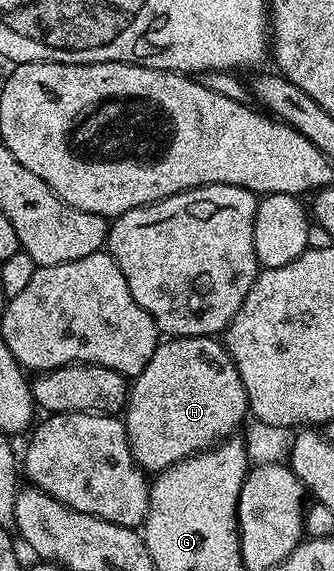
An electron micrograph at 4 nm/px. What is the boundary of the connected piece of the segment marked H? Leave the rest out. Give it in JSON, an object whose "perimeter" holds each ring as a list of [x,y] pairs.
{"perimeter":[[[178,336],[158,343],[155,354],[151,354],[151,362],[147,362],[144,370],[132,381],[129,390],[129,399],[123,409],[123,419],[125,421],[125,429],[127,430],[131,452],[137,465],[147,474],[156,474],[165,468],[171,467],[172,464],[179,462],[183,458],[194,456],[197,452],[207,452],[210,448],[215,448],[218,444],[230,439],[236,433],[233,431],[244,422],[245,416],[247,420],[248,412],[249,395],[243,386],[243,378],[239,378],[239,370],[231,358],[231,354],[226,350],[224,343],[220,339],[211,336]]]}

